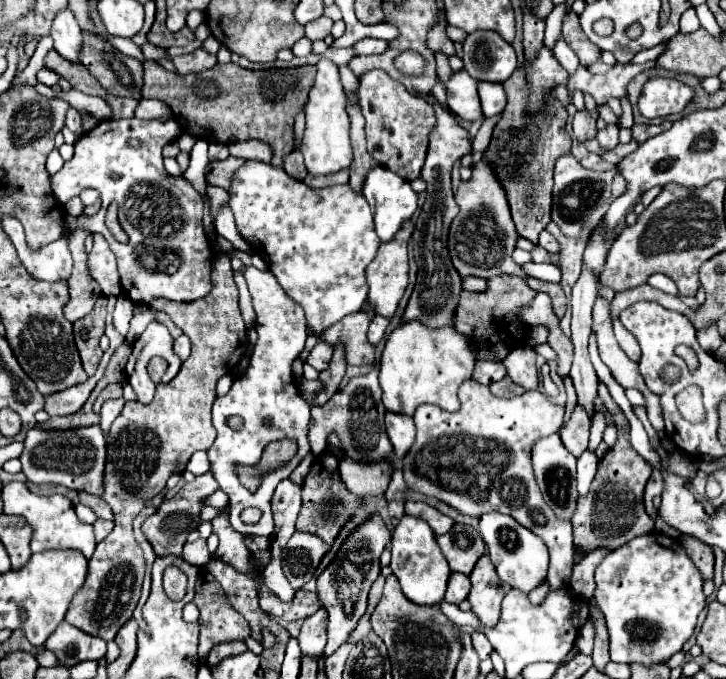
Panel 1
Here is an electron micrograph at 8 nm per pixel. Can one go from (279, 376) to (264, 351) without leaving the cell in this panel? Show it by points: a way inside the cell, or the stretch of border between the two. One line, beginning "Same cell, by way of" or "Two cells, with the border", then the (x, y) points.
Same cell, by way of (274, 362)

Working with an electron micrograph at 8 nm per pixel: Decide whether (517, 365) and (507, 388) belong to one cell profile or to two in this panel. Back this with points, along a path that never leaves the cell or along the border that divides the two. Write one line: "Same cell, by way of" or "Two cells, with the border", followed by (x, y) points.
Two cells, with the border (507, 376), (510, 376), (511, 380), (514, 381), (514, 383), (517, 383), (520, 387), (523, 387), (525, 391)

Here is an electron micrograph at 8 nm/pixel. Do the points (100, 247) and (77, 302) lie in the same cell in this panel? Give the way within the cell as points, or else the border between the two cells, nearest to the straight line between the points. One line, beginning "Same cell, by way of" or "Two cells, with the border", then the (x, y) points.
Two cells, with the border (88, 254), (87, 265), (90, 271), (90, 275), (99, 284), (99, 288), (102, 289), (103, 296)

